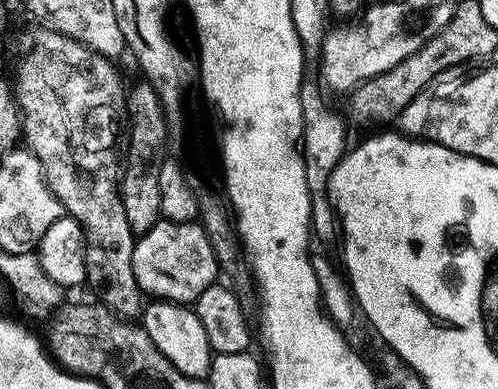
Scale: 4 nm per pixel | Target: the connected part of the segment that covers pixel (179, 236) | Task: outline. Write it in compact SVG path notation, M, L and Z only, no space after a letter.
M156 222L150 232L136 238L132 263L141 291L156 300L192 304L217 281L218 263L212 241L203 225L196 222Z

